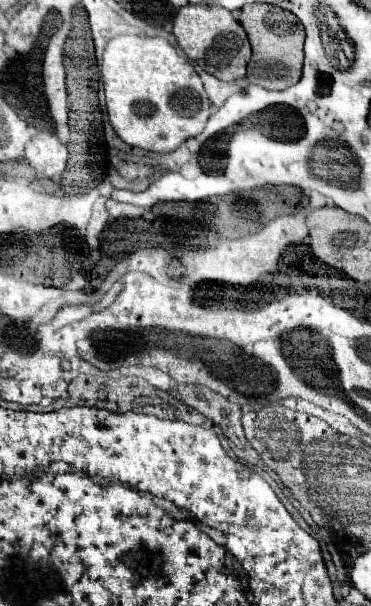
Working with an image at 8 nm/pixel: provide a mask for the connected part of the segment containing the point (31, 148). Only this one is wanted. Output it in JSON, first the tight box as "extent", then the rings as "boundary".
{"extent":[25,131,67,179],"boundary":[[[39,131],[25,147],[25,159],[37,177],[59,179],[67,167],[67,147],[51,131]]]}

